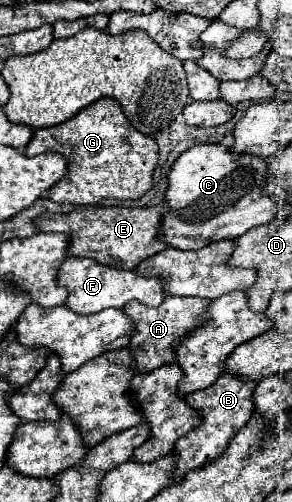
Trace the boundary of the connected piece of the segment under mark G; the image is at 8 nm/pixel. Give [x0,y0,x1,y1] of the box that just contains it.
[26,99,158,205]

